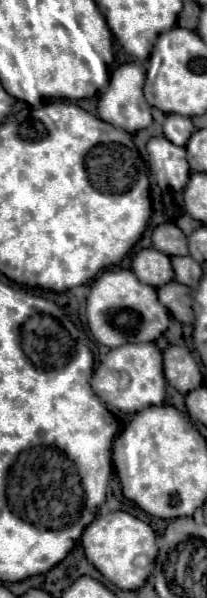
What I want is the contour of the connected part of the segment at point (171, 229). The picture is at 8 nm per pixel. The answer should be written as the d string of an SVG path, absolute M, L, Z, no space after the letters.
M159 224L153 230L153 248L167 256L187 256L187 236L175 224Z

